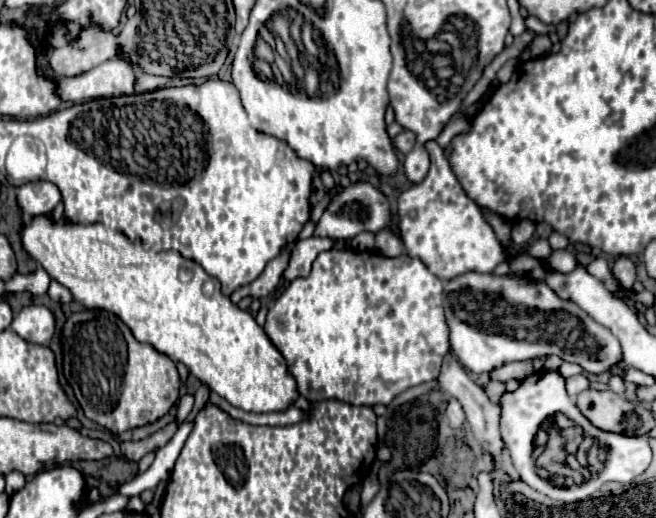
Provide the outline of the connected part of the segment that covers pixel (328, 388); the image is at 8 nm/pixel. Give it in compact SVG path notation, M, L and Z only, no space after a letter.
M328 250L322 252L308 278L296 278L292 280L292 284L282 292L282 296L274 302L274 306L268 312L264 330L268 334L270 340L274 340L274 346L282 352L282 356L288 362L288 370L290 374L294 374L296 382L298 382L298 392L300 396L312 400L312 402L320 402L320 400L342 400L348 404L356 404L356 406L374 406L374 404L388 404L392 402L400 392L418 386L422 382L430 382L436 378L436 374L440 372L440 364L450 348L448 342L448 326L444 322L444 308L442 308L442 282L440 278L436 278L418 258L410 260L410 258L386 258L386 256L378 256L378 254L370 254L370 252L354 252L354 250Z

